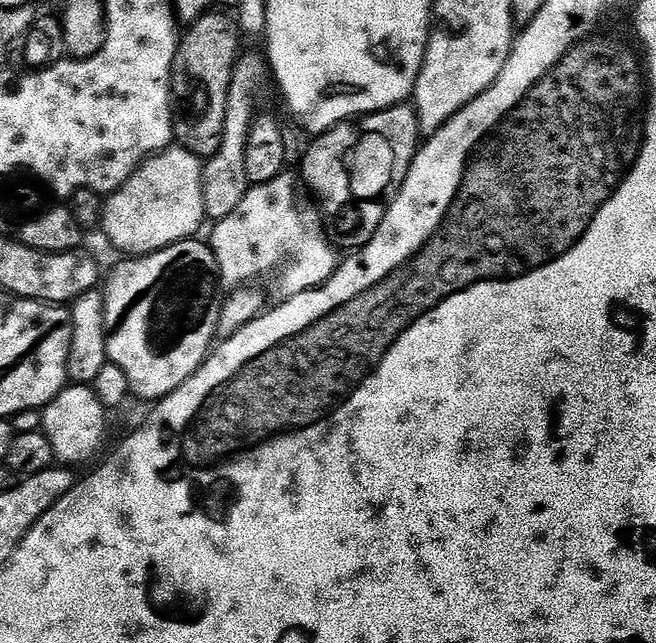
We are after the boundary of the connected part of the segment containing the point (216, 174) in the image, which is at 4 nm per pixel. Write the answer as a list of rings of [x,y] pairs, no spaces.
[[[232,81],[228,87],[226,122],[224,123],[223,141],[218,152],[209,157],[203,165],[203,206],[204,213],[213,221],[229,216],[237,208],[244,197],[250,183],[245,172],[245,148],[250,123],[254,119],[254,100],[257,84],[244,84],[244,88],[236,88]]]

